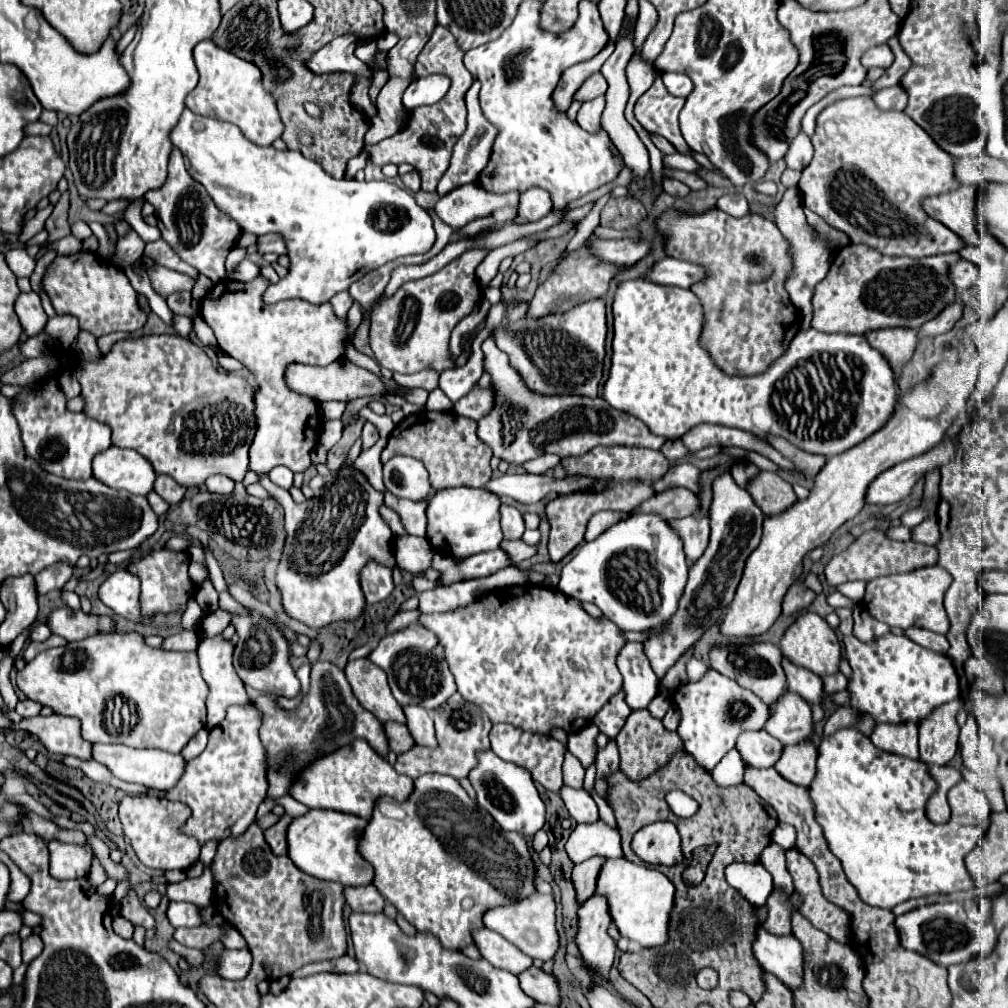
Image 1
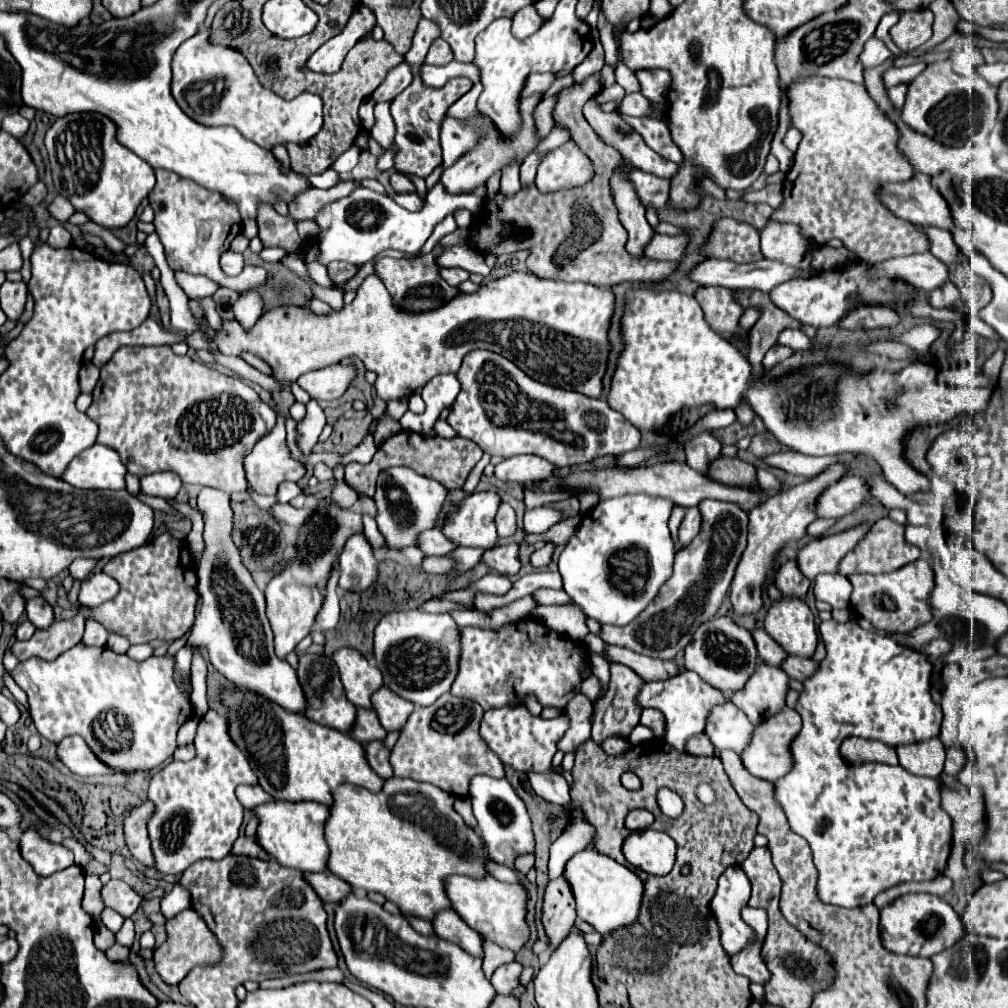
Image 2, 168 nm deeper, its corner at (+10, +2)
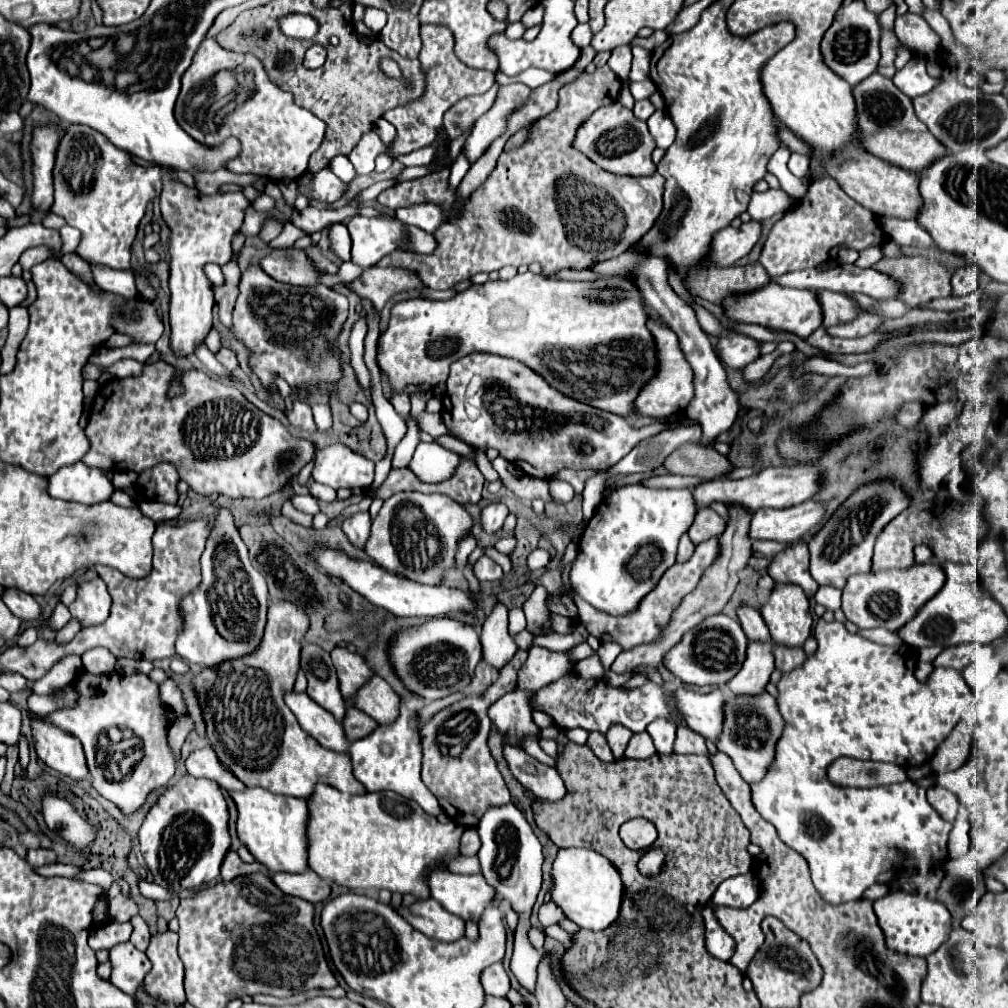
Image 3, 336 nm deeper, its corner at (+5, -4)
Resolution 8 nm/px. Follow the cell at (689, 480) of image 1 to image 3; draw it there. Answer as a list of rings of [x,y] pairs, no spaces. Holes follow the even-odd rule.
[[[795,466],[795,468],[765,468],[743,480],[725,480],[717,478],[711,482],[697,484],[691,492],[697,508],[709,508],[713,502],[721,502],[725,506],[741,506],[751,510],[753,514],[761,508],[789,508],[799,502],[805,502],[819,490],[819,474],[811,466]]]

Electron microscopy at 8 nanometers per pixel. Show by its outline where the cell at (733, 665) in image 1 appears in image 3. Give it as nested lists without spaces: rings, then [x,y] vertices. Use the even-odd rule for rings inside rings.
[[[715,614],[699,622],[695,628],[691,628],[679,644],[675,644],[667,656],[665,656],[665,666],[683,682],[695,684],[695,686],[725,686],[729,684],[735,674],[741,670],[745,662],[745,652],[747,652],[747,636],[743,634],[743,628],[739,622],[725,614]]]

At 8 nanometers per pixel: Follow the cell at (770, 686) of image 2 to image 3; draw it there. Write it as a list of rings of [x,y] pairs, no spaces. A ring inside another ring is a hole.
[[[749,642],[747,662],[743,662],[743,670],[729,682],[729,690],[735,696],[759,696],[769,684],[773,674],[773,644],[763,646],[761,642]]]

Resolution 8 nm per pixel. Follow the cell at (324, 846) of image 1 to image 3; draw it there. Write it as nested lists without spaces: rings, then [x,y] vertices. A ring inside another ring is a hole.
[[[247,788],[245,792],[229,792],[229,794],[237,802],[237,810],[239,810],[237,836],[261,864],[265,864],[271,872],[291,872],[291,874],[299,874],[309,868],[307,864],[307,852],[309,852],[307,800],[277,796],[263,788]]]

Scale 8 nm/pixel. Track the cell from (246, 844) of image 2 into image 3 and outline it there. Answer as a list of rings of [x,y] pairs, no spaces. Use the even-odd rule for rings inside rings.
[[[229,850],[229,852],[227,852],[227,858],[223,860],[223,866],[221,866],[221,878],[223,878],[223,880],[231,880],[231,878],[235,878],[235,876],[239,876],[239,874],[259,872],[261,866],[263,866],[263,864],[259,864],[257,860],[251,862],[251,864],[247,864],[247,862],[243,862],[243,860],[239,858],[239,854],[237,854],[235,850]]]

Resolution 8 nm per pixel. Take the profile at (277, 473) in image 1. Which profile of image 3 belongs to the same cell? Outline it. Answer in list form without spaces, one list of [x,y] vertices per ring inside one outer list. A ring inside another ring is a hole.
[[[293,496],[291,498],[293,506],[301,512],[307,512],[307,514],[317,514],[319,512],[319,506],[317,506],[317,500],[313,496]]]

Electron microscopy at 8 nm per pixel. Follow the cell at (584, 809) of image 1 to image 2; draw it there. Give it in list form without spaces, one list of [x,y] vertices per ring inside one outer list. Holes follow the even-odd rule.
[[[554,770],[550,772],[526,772],[528,776],[528,782],[532,786],[532,790],[544,798],[546,802],[552,802],[552,804],[568,804],[570,802],[570,786],[568,782],[564,780],[564,776],[556,774]]]

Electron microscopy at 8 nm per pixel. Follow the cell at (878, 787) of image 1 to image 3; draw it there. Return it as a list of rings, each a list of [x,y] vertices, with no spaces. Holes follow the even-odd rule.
[[[819,620],[817,626],[815,626],[815,638],[817,638],[817,652],[813,656],[807,658],[807,662],[799,668],[799,670],[793,670],[793,672],[787,672],[783,674],[783,678],[779,680],[777,688],[779,688],[779,712],[783,714],[785,718],[785,730],[783,730],[783,736],[777,744],[777,756],[775,756],[775,762],[771,764],[771,770],[767,772],[767,778],[763,778],[763,782],[759,784],[753,784],[751,786],[751,794],[753,794],[753,804],[755,808],[759,810],[759,814],[769,820],[777,832],[779,832],[779,838],[783,842],[787,842],[787,846],[791,846],[793,850],[797,850],[799,854],[803,854],[809,862],[809,868],[811,868],[811,878],[813,878],[813,884],[817,888],[817,892],[821,894],[821,898],[831,904],[831,906],[839,906],[839,904],[845,904],[845,902],[851,902],[851,900],[859,900],[863,898],[863,892],[867,888],[871,888],[873,884],[886,884],[896,882],[901,877],[908,877],[912,874],[931,872],[935,870],[941,862],[947,860],[947,836],[949,836],[949,830],[951,830],[951,824],[947,820],[943,820],[937,810],[927,802],[925,798],[925,788],[911,782],[911,780],[905,780],[905,782],[897,782],[897,784],[889,784],[889,786],[879,786],[879,788],[843,788],[843,786],[835,786],[829,776],[827,776],[827,768],[831,766],[833,760],[837,760],[839,756],[851,756],[851,758],[861,758],[861,760],[869,760],[869,746],[875,746],[875,744],[891,744],[891,762],[893,764],[899,764],[899,766],[917,766],[917,764],[923,764],[923,762],[929,762],[933,752],[937,750],[937,746],[949,736],[949,732],[955,728],[955,724],[959,722],[963,710],[969,706],[969,700],[971,700],[971,688],[967,686],[963,674],[959,670],[953,670],[953,668],[935,668],[933,674],[929,676],[927,684],[921,684],[917,678],[915,678],[915,668],[917,668],[917,652],[911,648],[911,646],[901,646],[901,648],[893,648],[893,646],[881,646],[881,644],[875,644],[859,634],[849,634],[847,628],[841,624],[841,622],[825,622],[825,620]]]

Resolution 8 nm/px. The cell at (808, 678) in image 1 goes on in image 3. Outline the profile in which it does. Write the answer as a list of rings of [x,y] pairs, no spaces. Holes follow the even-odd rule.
[[[743,606],[743,608],[737,610],[737,616],[739,616],[741,628],[743,628],[743,632],[747,634],[749,640],[755,640],[755,642],[771,642],[769,628],[767,628],[763,616],[759,614],[759,610],[749,608],[749,606]]]

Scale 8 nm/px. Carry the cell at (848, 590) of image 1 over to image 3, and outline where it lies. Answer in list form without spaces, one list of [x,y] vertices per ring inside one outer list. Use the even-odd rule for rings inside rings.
[[[819,586],[815,600],[817,600],[817,604],[823,604],[827,610],[837,610],[837,608],[841,608],[841,594],[843,592],[839,588]]]

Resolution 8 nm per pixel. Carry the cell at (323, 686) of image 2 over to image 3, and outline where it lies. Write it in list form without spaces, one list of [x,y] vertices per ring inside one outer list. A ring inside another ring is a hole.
[[[305,644],[301,650],[301,670],[307,676],[307,694],[325,710],[329,710],[337,722],[343,722],[347,714],[347,702],[339,692],[337,670],[325,652],[317,644]]]

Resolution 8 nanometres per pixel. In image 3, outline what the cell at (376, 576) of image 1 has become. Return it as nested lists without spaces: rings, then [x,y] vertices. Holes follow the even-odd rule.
[[[359,512],[351,518],[347,518],[343,524],[341,524],[345,536],[349,538],[349,542],[363,550],[367,540],[369,540],[369,534],[371,534],[371,518],[369,518],[369,512]]]

